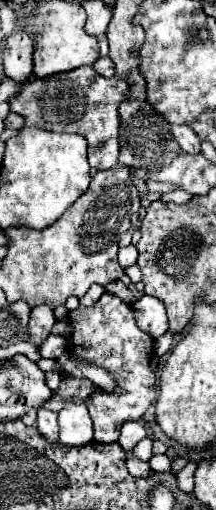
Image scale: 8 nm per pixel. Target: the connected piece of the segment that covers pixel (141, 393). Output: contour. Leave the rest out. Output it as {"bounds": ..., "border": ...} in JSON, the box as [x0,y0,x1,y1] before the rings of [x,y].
{"bounds":[68,292,158,444],"border":[[[108,292],[102,294],[102,298],[94,306],[78,306],[76,310],[68,312],[68,320],[72,324],[68,350],[80,360],[108,370],[116,380],[116,388],[112,392],[96,386],[86,402],[90,418],[94,422],[94,440],[106,444],[116,442],[122,424],[130,420],[142,420],[146,410],[156,402],[158,382],[156,374],[150,370],[154,340],[136,326],[132,306]]]}

